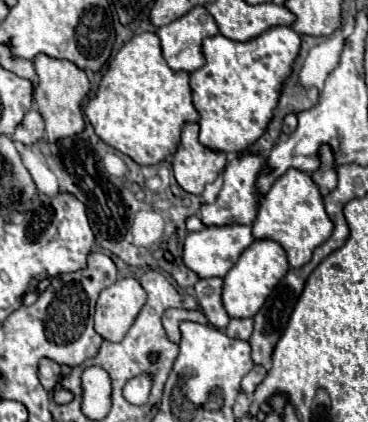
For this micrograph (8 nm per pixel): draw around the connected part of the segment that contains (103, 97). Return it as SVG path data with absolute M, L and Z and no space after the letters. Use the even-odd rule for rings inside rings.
M155 33L135 35L119 49L101 79L95 99L87 103L85 115L107 145L129 155L139 165L157 165L173 155L183 125L199 119L191 101L189 73L173 71L167 65Z

